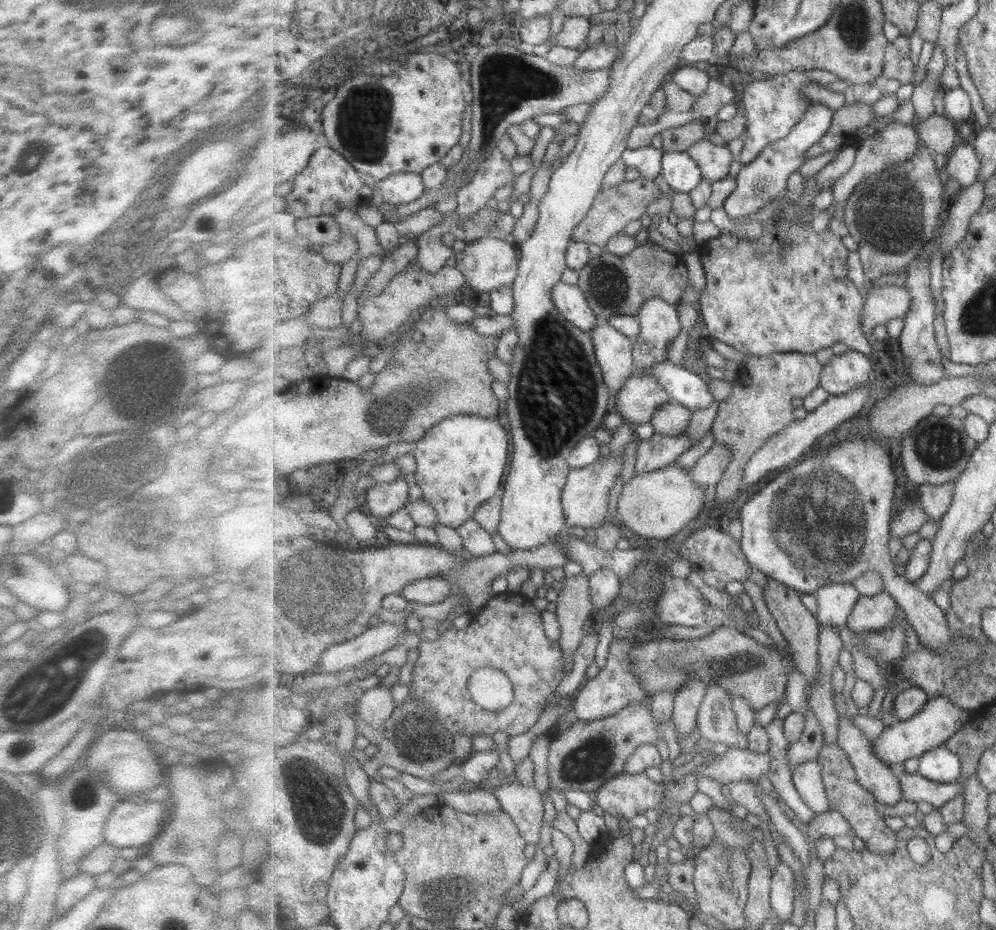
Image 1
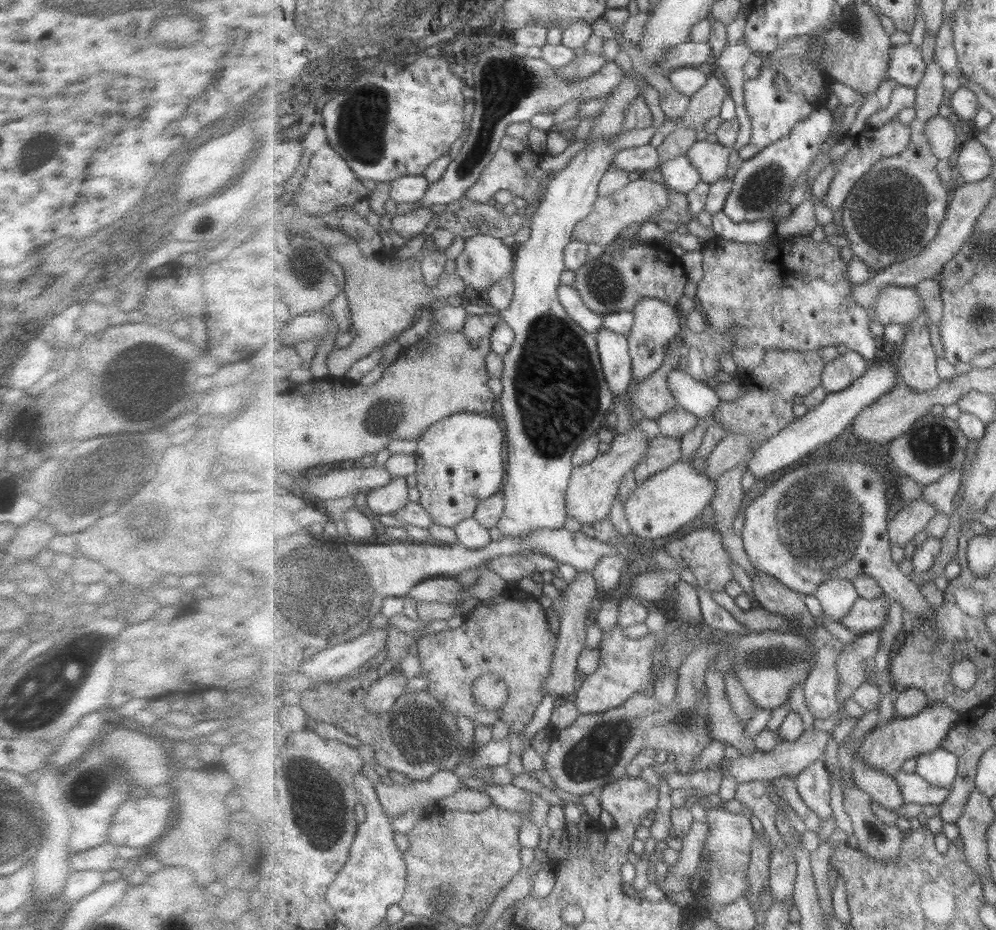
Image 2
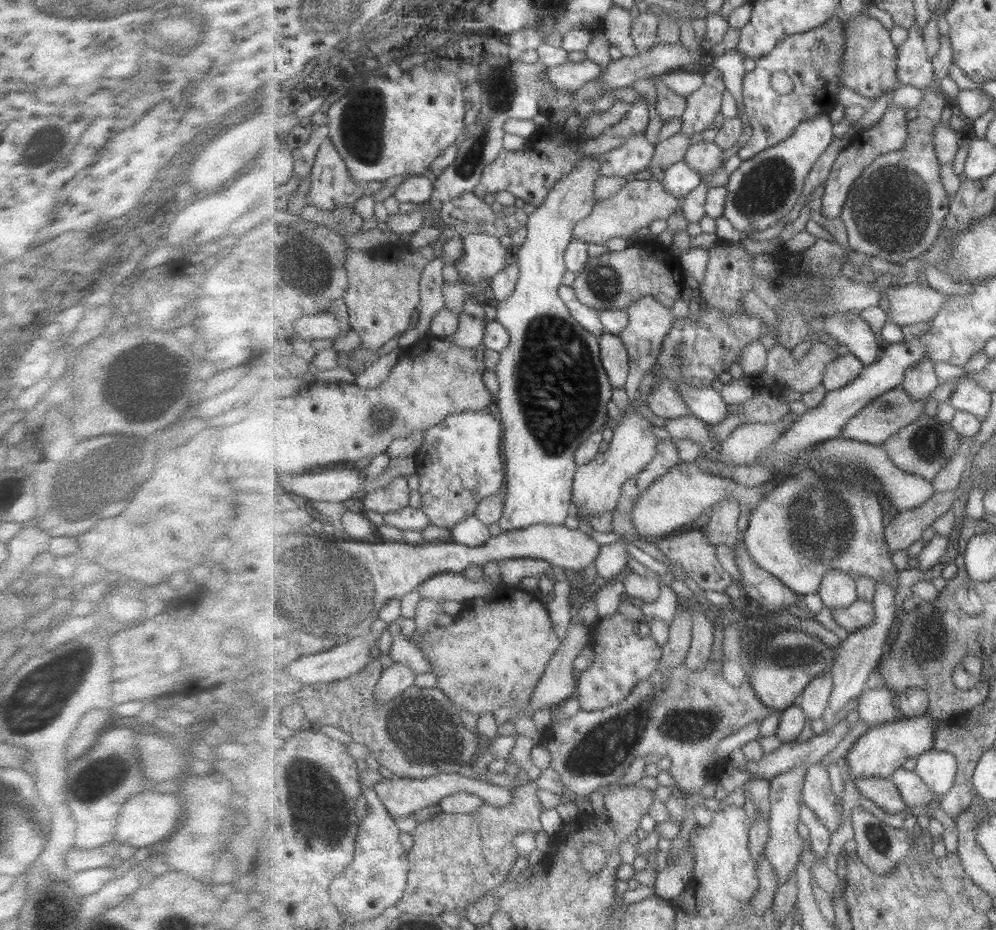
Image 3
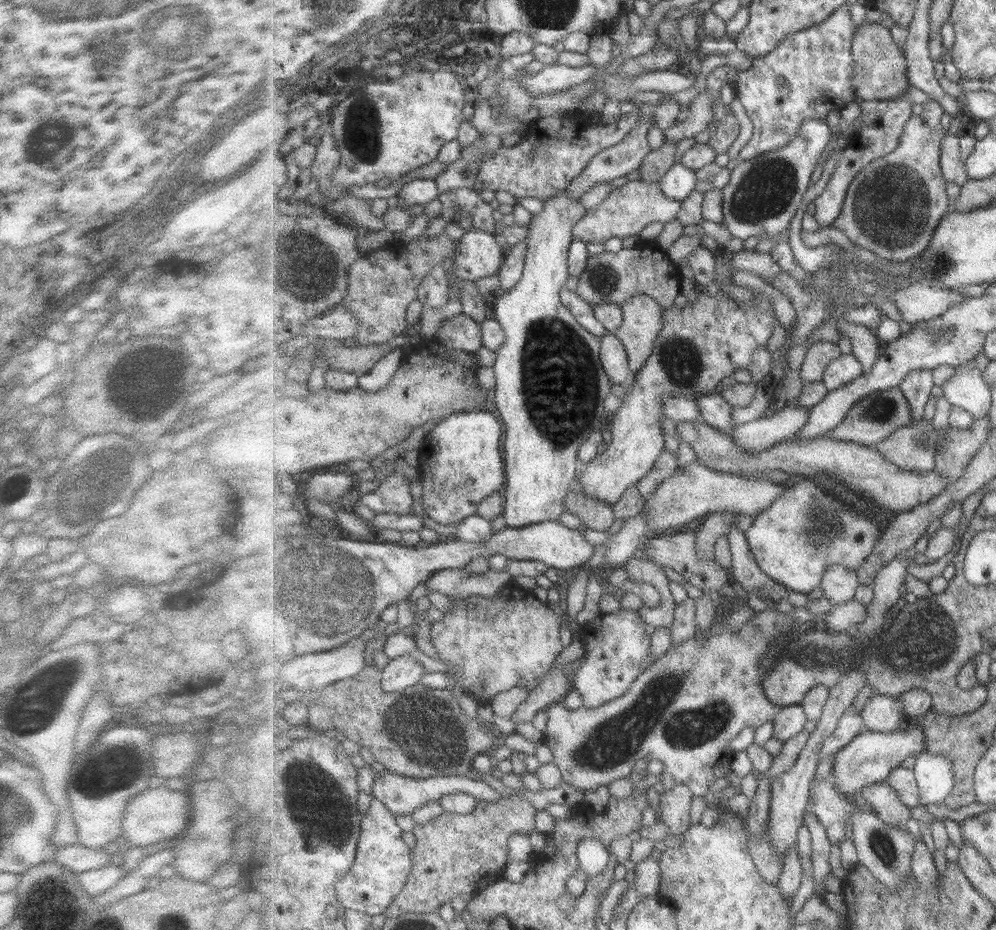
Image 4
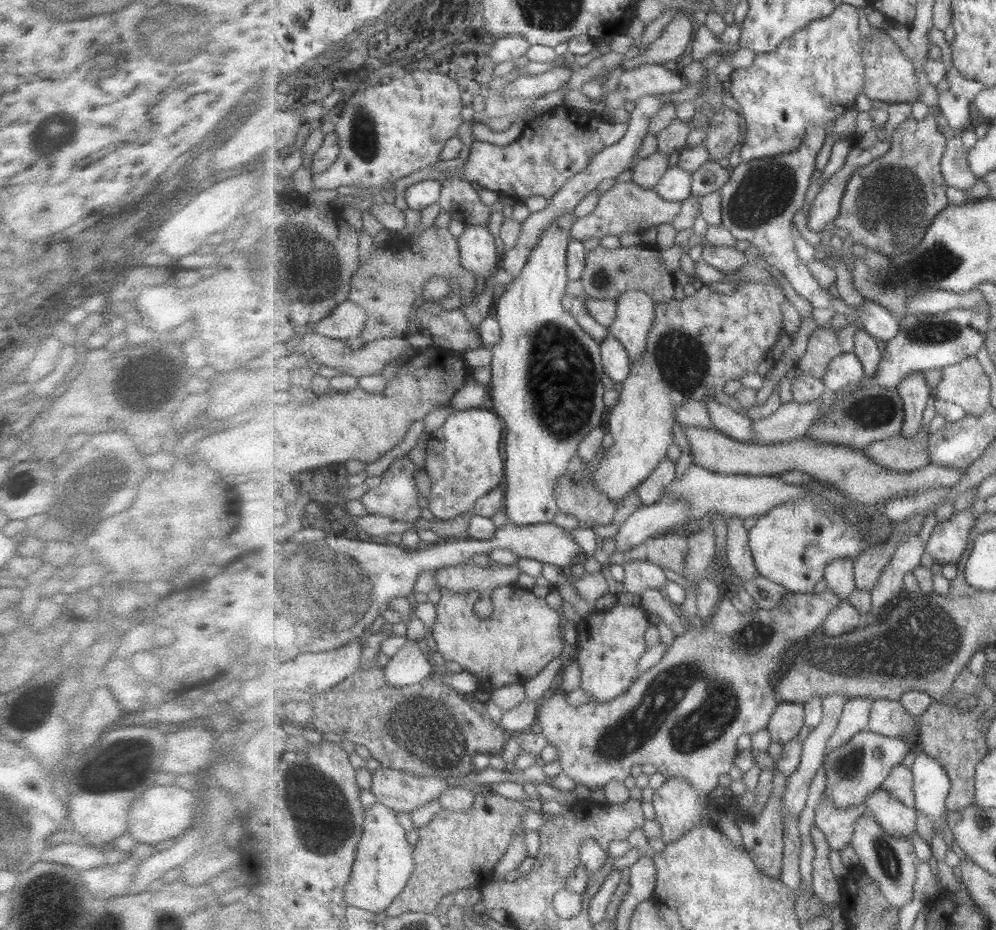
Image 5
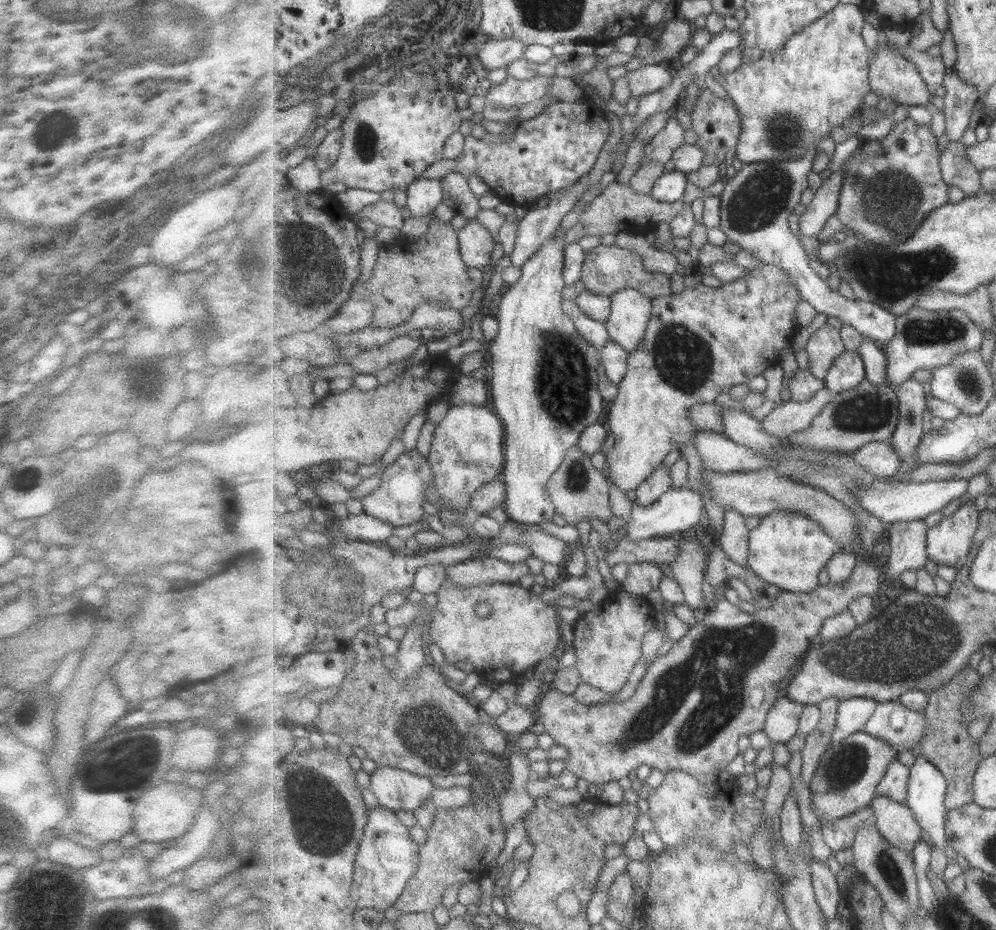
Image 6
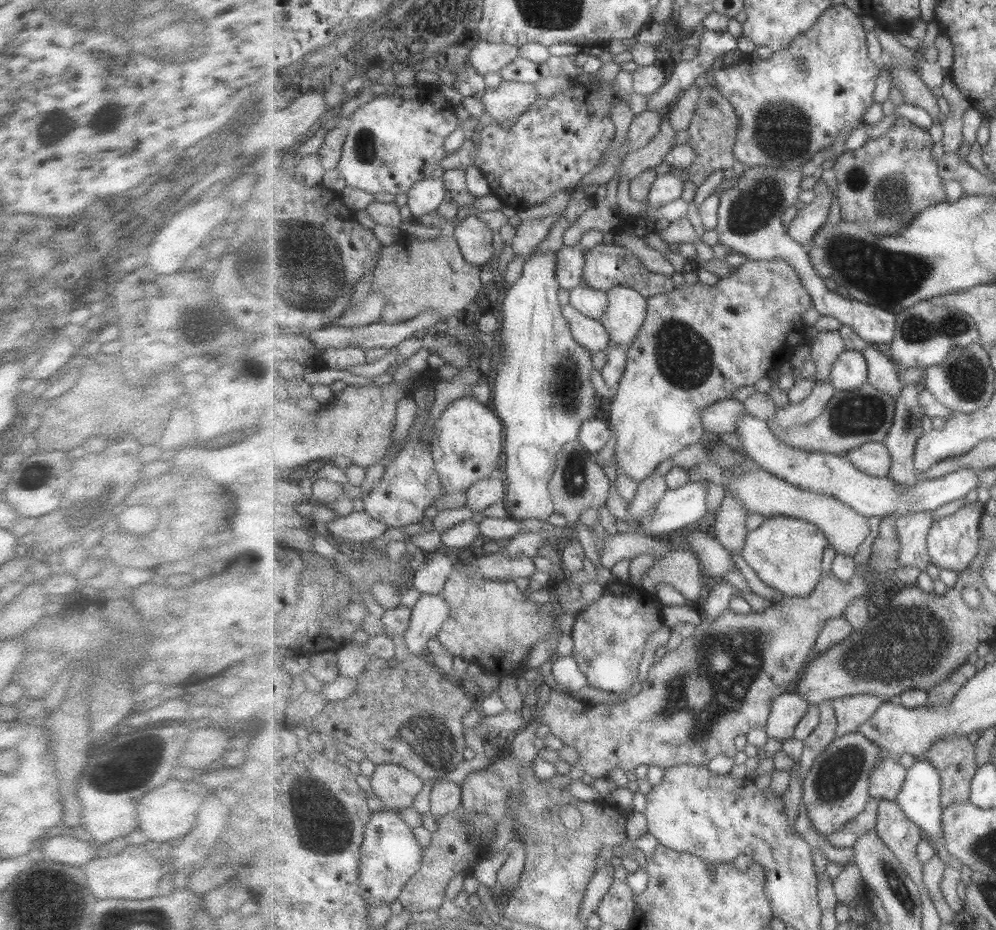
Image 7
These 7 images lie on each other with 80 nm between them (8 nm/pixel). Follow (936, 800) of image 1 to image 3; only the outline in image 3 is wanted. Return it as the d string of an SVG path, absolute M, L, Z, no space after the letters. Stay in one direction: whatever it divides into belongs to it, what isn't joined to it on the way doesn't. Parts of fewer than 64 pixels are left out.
M896 770L891 779L898 786L904 802L911 809L917 809L919 806L925 806L935 800L934 792L914 771Z

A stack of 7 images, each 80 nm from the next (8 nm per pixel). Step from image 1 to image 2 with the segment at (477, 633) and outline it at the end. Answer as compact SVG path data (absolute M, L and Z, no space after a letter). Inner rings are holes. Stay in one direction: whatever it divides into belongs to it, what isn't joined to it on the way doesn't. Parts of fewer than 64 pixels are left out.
M506 586L503 598L496 596L495 600L489 598L487 604L477 604L464 618L462 625L456 629L447 629L437 634L423 634L420 637L417 646L421 675L426 678L424 690L430 692L455 718L466 716L472 720L475 730L481 724L493 728L498 720L504 720L512 735L518 735L529 726L537 706L543 700L544 688L552 671L553 657L556 656L558 635L553 634L547 612L538 600L517 586ZM484 674L498 674L509 685L510 700L499 710L489 710L481 706L475 698L474 682Z

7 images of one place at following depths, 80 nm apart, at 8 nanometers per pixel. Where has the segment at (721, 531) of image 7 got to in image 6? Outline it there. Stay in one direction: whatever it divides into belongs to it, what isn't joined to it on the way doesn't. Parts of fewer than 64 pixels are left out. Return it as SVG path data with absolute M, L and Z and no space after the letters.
M732 508L727 509L722 534L716 539L725 554L739 566L748 568L750 555L750 533L745 524L746 517Z

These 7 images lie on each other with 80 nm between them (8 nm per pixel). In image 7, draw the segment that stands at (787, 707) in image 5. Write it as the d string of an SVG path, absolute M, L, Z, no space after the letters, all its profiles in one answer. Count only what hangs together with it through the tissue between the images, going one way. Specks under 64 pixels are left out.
M793 688L780 694L774 700L766 733L781 742L793 738L799 721L808 713L810 706Z

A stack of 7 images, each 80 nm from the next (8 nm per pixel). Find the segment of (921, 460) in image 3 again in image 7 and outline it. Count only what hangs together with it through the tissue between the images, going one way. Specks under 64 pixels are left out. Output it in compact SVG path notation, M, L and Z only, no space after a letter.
M869 441L850 450L847 459L861 472L875 476L887 477L891 469L891 456L887 445L879 441Z

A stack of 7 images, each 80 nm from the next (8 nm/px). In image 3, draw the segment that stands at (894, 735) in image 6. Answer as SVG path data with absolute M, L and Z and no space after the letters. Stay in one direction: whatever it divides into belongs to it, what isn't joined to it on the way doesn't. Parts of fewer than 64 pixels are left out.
M883 686L876 689L866 688L857 698L859 718L861 718L869 727L878 727L885 723L895 720L895 712L897 712L897 699L893 699L893 690Z

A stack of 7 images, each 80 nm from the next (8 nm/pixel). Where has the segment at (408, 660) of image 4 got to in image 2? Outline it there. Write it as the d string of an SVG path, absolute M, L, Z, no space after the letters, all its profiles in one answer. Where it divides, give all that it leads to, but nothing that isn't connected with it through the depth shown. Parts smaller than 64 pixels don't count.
M400 671L397 678L388 673L378 678L366 692L364 704L371 714L385 714L389 712L397 699L405 694L408 678Z

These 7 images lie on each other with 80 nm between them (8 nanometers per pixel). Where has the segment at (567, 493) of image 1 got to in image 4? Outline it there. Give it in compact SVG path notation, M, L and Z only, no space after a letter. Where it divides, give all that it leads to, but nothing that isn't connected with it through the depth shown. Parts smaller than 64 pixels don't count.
M708 291L697 293L695 303L684 307L664 309L663 333L653 347L653 355L641 371L630 378L631 388L622 399L620 408L610 415L612 433L608 447L579 475L585 496L616 505L626 490L643 480L653 470L665 450L665 432L661 426L665 398L699 398L715 394L719 382L733 376L737 369L749 368L753 351L765 348L774 332L775 312L765 295L751 291L751 304L735 302L725 297L711 295Z

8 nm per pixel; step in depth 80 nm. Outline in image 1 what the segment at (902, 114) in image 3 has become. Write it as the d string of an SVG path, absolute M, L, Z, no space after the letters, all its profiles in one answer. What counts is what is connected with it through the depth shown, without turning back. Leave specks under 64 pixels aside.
M899 121L887 125L881 132L869 136L863 142L857 142L855 161L852 167L831 185L833 205L840 205L852 196L853 191L869 176L888 173L890 166L905 162L920 153L920 138L911 125L905 125Z

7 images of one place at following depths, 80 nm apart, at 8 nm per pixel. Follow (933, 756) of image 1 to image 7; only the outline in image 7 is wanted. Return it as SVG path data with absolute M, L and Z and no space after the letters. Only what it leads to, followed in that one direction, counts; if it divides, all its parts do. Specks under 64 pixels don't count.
M923 759L916 760L913 765L908 768L908 773L903 783L899 797L895 799L897 806L905 812L912 822L917 826L921 826L921 831L925 837L929 837L935 843L939 858L948 865L947 842L943 836L943 812L942 807L942 778L940 772L929 761Z

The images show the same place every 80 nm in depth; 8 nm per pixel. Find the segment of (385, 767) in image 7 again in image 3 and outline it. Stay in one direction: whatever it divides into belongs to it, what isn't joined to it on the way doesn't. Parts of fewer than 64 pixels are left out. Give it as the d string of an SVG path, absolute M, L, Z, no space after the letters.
M439 773L419 780L394 776L391 779L382 779L374 786L374 789L380 795L380 800L385 804L385 807L388 808L389 815L393 816L395 820L411 817L420 809L439 804L443 799L457 793L476 794L486 804L498 808L509 806L513 803L514 796L513 788L502 787L493 783L488 784L481 779L474 779L473 776L462 776L459 773Z

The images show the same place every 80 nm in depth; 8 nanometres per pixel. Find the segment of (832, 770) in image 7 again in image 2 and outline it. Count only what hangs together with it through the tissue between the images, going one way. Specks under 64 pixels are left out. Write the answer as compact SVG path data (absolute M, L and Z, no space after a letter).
M935 703L915 716L909 718L896 718L890 723L879 722L871 733L861 738L857 747L860 757L868 764L894 775L901 770L905 760L918 758L921 755L933 752L946 741L950 730L960 721L961 714L943 703Z

